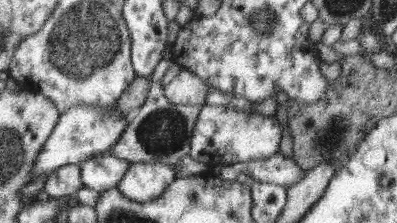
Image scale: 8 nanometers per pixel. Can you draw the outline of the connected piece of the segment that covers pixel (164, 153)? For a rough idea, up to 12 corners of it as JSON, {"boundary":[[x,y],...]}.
{"boundary":[[161,59],[111,154],[174,166],[192,151],[202,104],[171,105]]}

